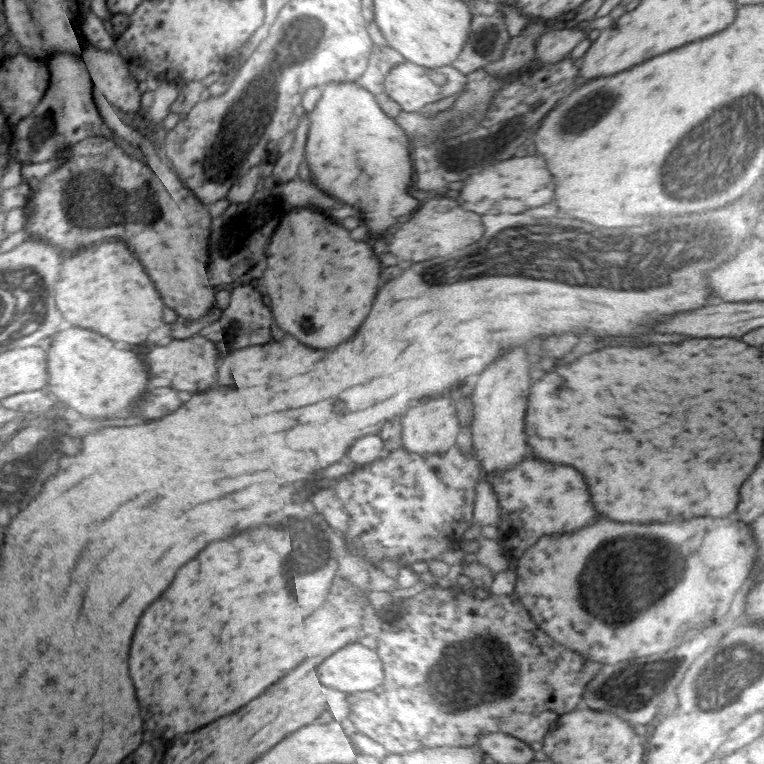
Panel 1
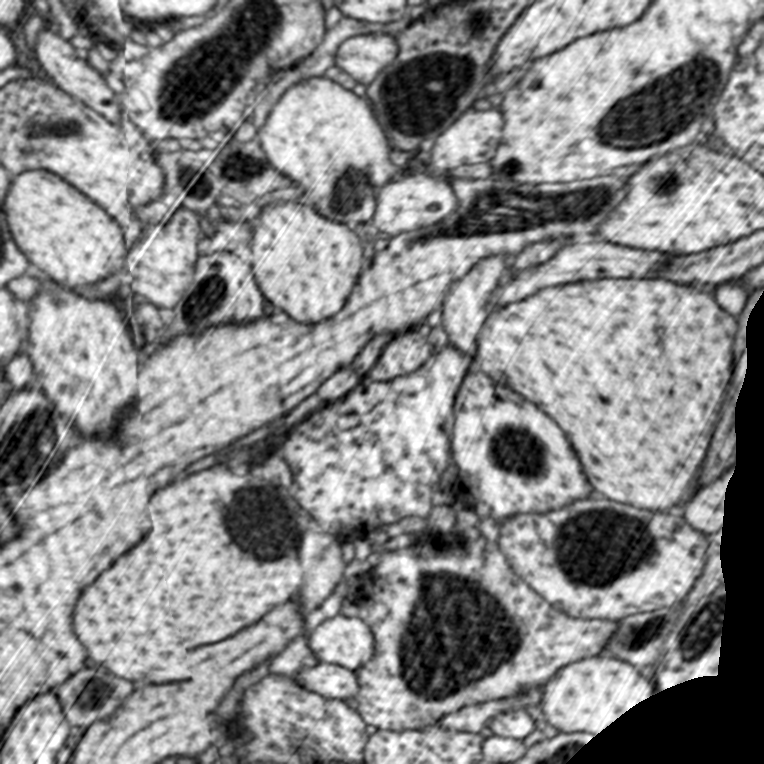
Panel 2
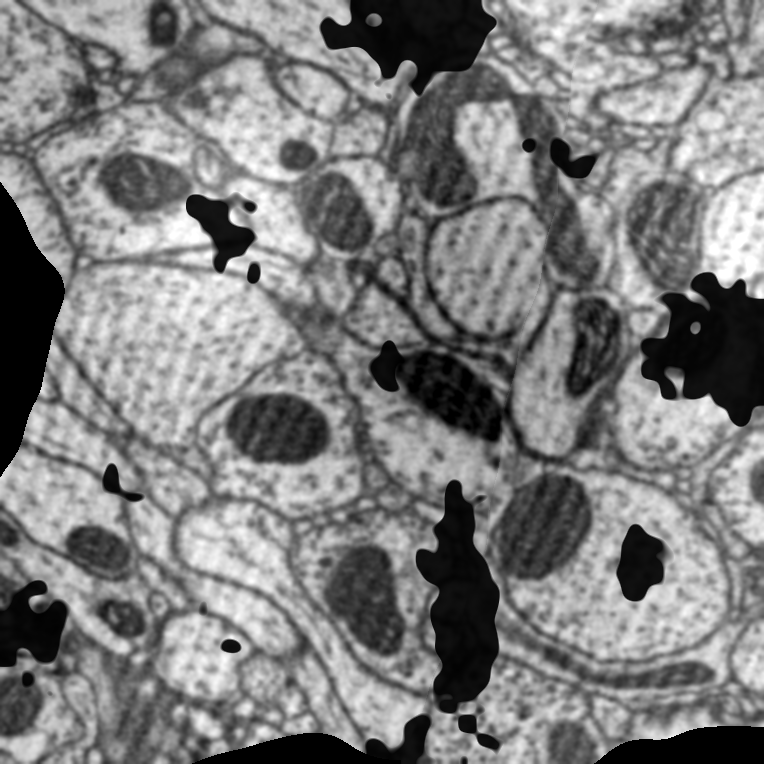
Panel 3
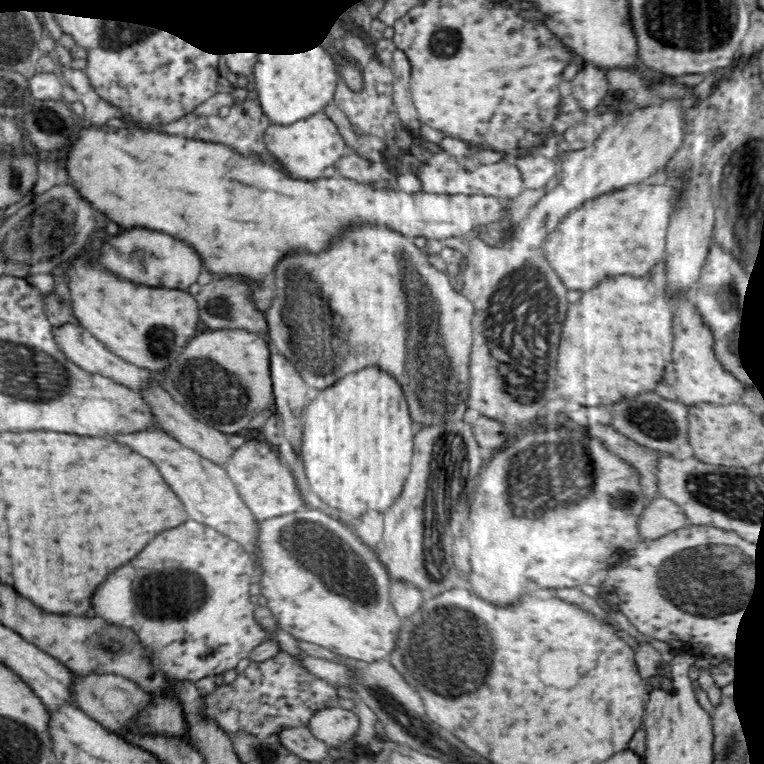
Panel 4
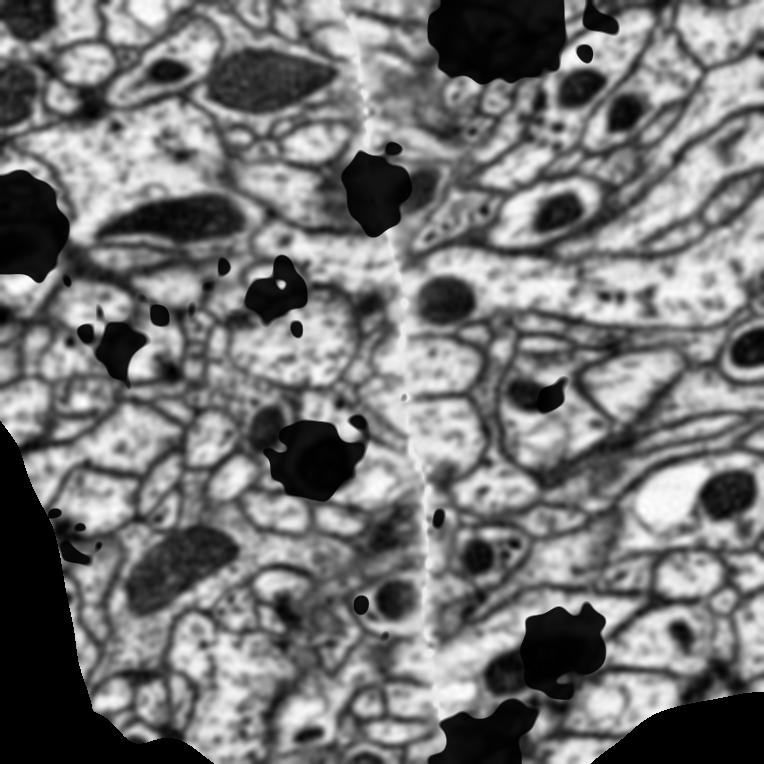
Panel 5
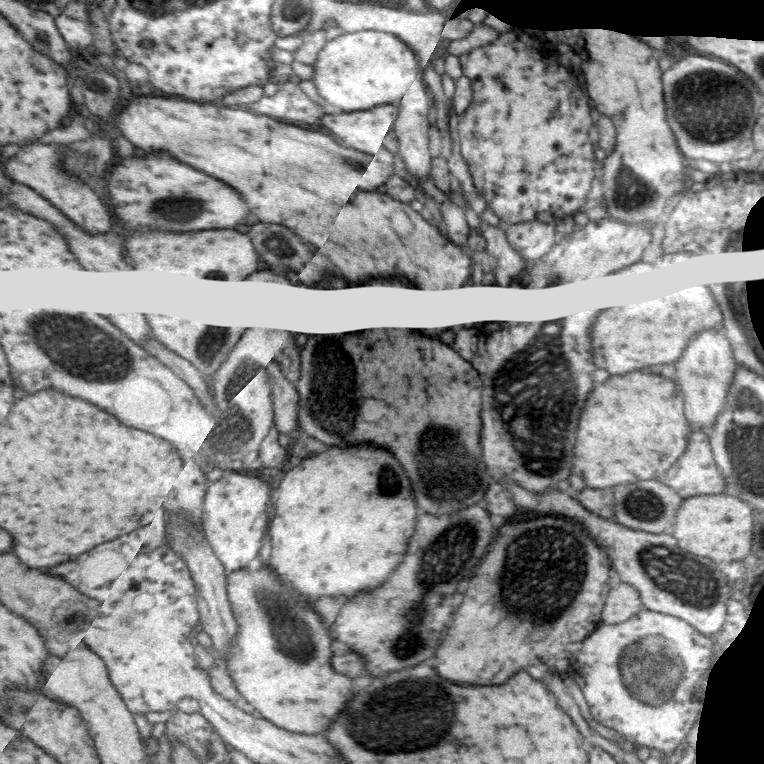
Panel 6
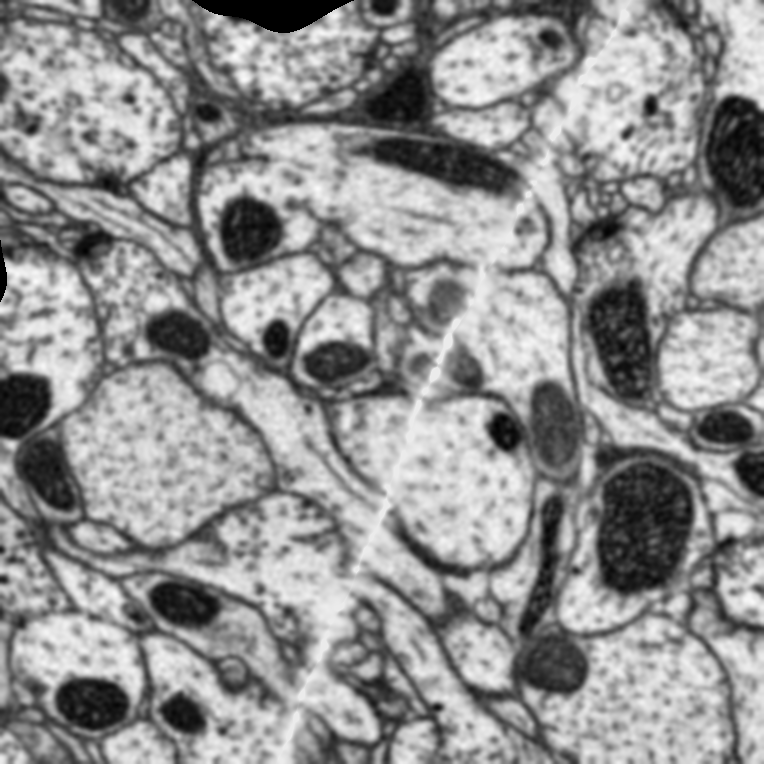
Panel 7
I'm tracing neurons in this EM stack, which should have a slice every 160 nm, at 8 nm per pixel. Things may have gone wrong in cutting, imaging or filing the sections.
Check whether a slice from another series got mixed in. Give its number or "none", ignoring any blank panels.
5

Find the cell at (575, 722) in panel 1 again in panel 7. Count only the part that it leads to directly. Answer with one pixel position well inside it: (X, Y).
(138, 755)

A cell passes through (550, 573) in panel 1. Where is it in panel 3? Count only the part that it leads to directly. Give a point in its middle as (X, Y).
(241, 542)

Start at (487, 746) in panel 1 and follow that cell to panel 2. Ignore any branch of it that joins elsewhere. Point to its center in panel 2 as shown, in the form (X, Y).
(515, 724)

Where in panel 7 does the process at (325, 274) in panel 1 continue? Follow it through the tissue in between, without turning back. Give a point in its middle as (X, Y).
(466, 486)

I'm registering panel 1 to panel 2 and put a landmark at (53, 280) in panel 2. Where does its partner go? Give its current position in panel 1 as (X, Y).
(80, 343)

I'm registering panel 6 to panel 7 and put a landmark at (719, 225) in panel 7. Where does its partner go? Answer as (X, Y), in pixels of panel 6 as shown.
(629, 267)

